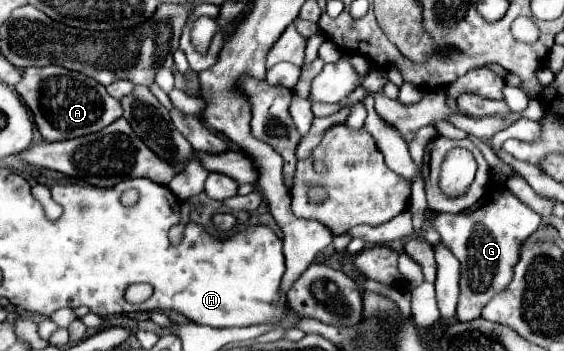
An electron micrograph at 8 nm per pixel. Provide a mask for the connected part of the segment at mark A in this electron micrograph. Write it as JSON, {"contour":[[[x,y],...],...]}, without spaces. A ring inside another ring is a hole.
{"contour":[[[54,64],[44,68],[26,68],[20,84],[16,86],[16,92],[32,110],[36,128],[48,142],[100,132],[122,116],[120,102],[112,98],[106,88],[100,86],[100,82]]]}

